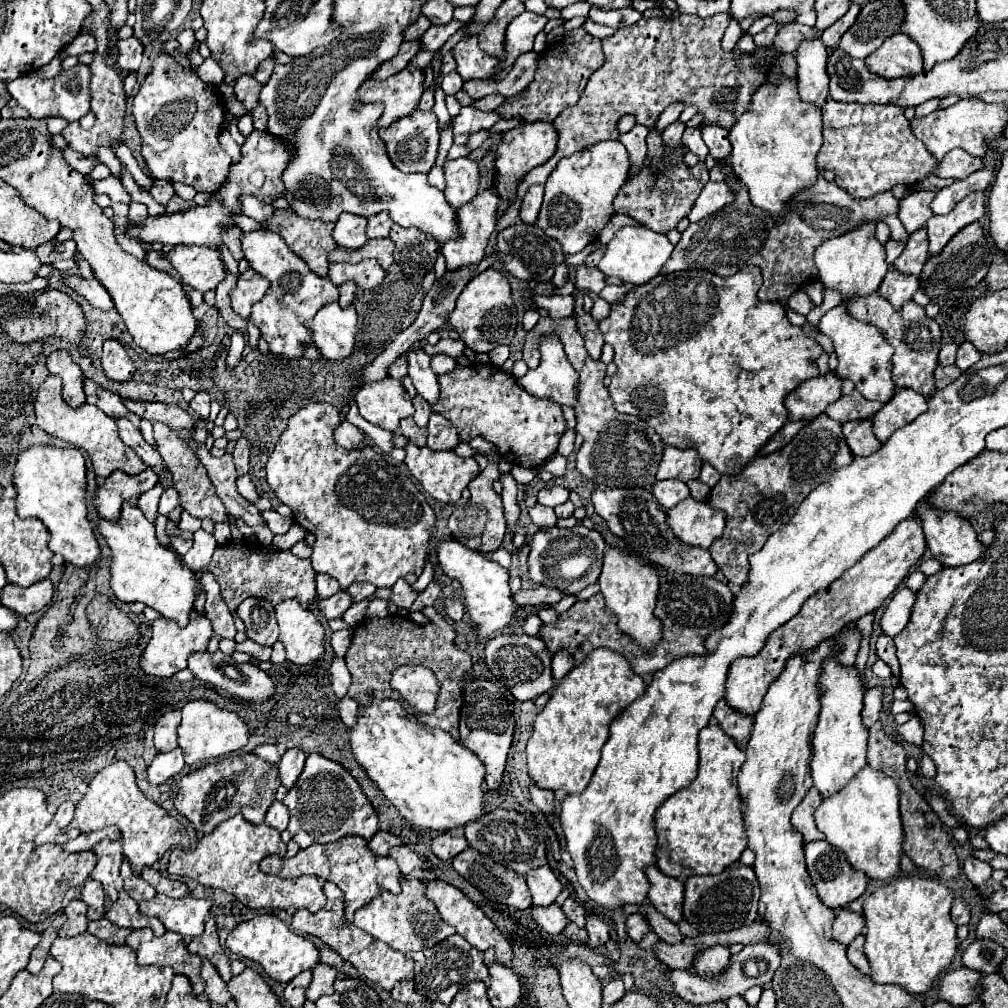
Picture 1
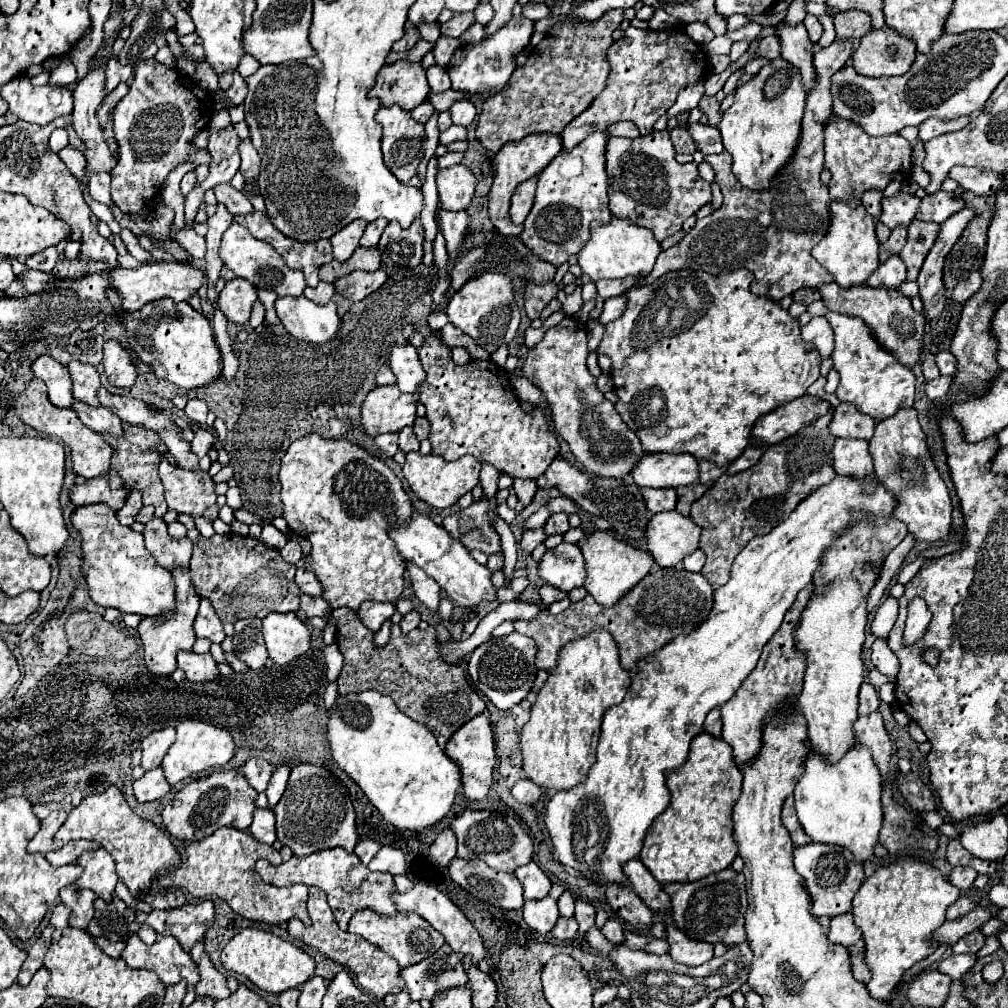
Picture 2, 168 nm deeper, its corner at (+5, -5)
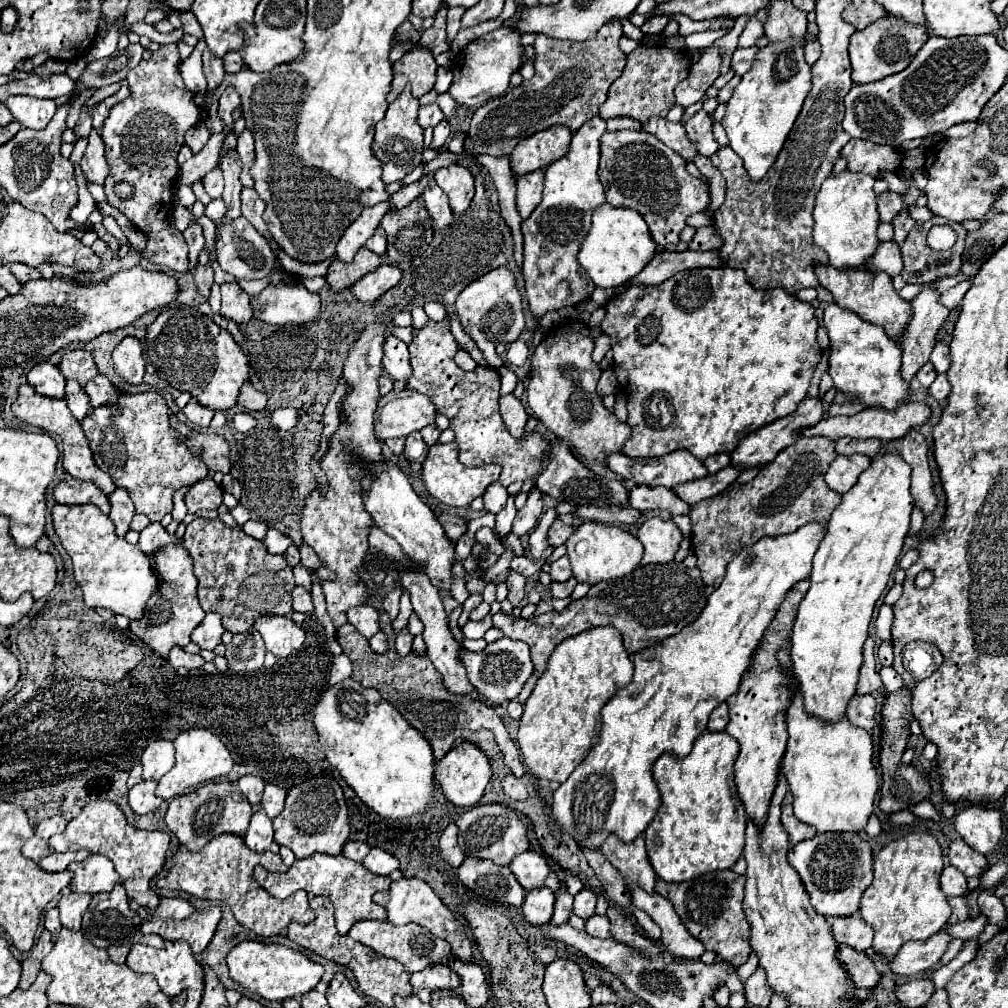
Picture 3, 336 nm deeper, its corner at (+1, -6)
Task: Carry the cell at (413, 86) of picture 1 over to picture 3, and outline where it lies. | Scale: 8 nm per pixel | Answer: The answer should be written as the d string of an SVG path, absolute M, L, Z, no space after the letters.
M415 45L403 59L399 59L393 65L393 85L391 91L387 93L387 103L393 103L397 95L411 85L411 95L421 97L429 93L435 85L435 73L437 73L437 63L433 53L427 47Z

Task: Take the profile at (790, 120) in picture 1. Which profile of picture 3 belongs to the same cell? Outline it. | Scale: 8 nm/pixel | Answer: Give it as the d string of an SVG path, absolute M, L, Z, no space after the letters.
M785 39L785 41L769 43L767 47L759 49L751 71L741 77L739 85L733 91L733 97L727 101L727 111L723 115L721 125L727 133L727 137L731 139L731 149L743 159L743 165L745 165L751 181L761 181L763 175L769 171L769 167L773 165L775 157L779 155L779 149L783 147L799 111L801 111L801 105L803 105L807 93L811 91L811 67L805 63L803 47L805 47L805 41Z

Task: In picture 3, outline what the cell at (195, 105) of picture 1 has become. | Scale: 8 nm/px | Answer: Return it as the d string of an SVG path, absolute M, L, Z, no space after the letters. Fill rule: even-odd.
M161 45L157 51L153 51L153 55L147 61L141 61L135 69L131 69L127 73L127 81L129 81L129 95L111 107L109 117L103 123L101 129L101 139L105 143L105 157L109 163L109 177L105 179L105 195L107 195L107 203L113 205L115 209L119 209L137 229L141 229L145 233L145 237L149 239L149 245L145 247L143 255L145 259L161 265L167 271L179 271L183 273L187 269L187 243L183 239L183 233L175 229L175 225L169 219L169 209L171 209L171 191L177 179L177 153L183 145L183 135L187 133L187 129L191 129L193 125L199 123L201 119L201 111L195 107L193 103L193 93L185 87L181 71L181 57L177 51L177 45ZM119 181L127 181L133 183L135 187L135 195L133 199L119 199L113 191L115 183Z

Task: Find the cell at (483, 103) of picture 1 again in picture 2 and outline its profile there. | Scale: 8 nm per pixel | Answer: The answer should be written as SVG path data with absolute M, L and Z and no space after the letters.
M459 100L449 110L451 110L451 116L453 116L453 122L461 124L461 126L469 126L477 118L475 104L469 102L469 100Z

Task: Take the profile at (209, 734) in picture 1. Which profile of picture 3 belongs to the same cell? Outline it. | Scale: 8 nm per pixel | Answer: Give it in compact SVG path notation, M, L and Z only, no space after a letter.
M191 729L187 733L181 733L175 739L175 759L177 759L175 767L157 785L155 795L161 799L179 797L181 793L185 793L191 787L197 787L207 781L215 781L217 777L225 777L233 767L233 759L231 759L231 753L227 751L227 747L219 741L219 737L215 737L207 729Z

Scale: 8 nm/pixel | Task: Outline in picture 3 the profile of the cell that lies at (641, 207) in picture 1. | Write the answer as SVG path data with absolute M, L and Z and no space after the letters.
M605 131L601 143L599 177L605 189L607 203L615 207L637 209L649 225L651 239L659 249L679 243L679 233L685 219L707 209L709 187L691 177L685 169L685 159L663 145L657 137L643 131Z

